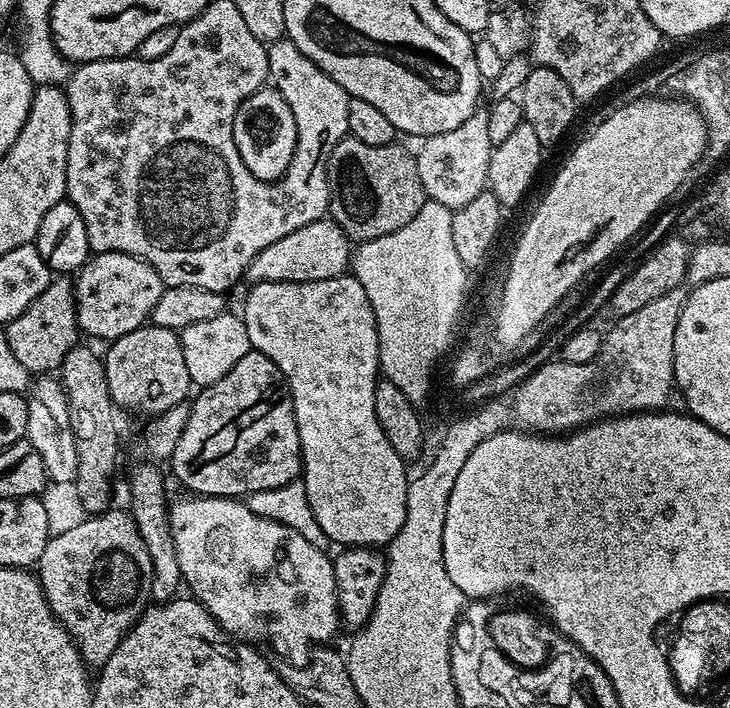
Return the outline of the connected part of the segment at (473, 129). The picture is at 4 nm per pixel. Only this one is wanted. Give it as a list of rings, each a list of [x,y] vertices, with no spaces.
[[[478,106],[458,129],[428,136],[421,141],[422,146],[415,153],[416,165],[424,193],[431,201],[456,211],[485,191],[494,147],[490,142],[489,124],[489,107]]]

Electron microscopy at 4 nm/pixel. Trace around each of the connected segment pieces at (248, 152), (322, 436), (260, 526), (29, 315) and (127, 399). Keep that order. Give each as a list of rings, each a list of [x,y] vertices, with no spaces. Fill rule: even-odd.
[[[262,87],[240,103],[234,118],[234,146],[238,146],[238,154],[254,178],[271,182],[286,174],[296,149],[296,123],[286,98],[276,87]]]
[[[352,274],[335,276],[329,280],[318,282],[302,282],[291,284],[290,282],[276,282],[270,280],[261,284],[253,284],[247,289],[248,297],[244,300],[242,317],[246,331],[249,335],[251,347],[257,352],[266,354],[278,370],[282,370],[284,380],[288,384],[288,396],[292,402],[292,409],[298,422],[298,434],[300,435],[300,459],[302,461],[302,481],[306,490],[306,498],[309,499],[310,508],[313,510],[317,522],[325,532],[329,541],[338,546],[383,546],[391,545],[393,538],[402,530],[402,522],[406,522],[406,494],[408,493],[408,481],[410,472],[407,472],[404,457],[390,446],[390,438],[386,438],[384,431],[380,429],[378,414],[374,408],[374,394],[378,377],[381,375],[379,362],[379,338],[378,326],[375,324],[374,310],[371,309],[366,290],[362,288],[356,277]]]
[[[193,495],[192,500],[180,500],[171,505],[168,509],[170,518],[170,530],[174,538],[174,550],[178,554],[178,566],[180,575],[186,588],[189,588],[195,600],[204,605],[217,624],[224,629],[225,633],[233,634],[237,632],[240,636],[273,636],[272,648],[280,656],[285,656],[292,664],[304,664],[308,660],[308,647],[311,644],[320,644],[323,640],[328,640],[336,632],[336,627],[341,627],[339,602],[336,597],[335,570],[333,561],[328,552],[323,548],[316,548],[292,528],[287,528],[278,521],[267,520],[251,512],[247,503],[241,502],[236,498],[221,498],[218,496],[197,496]]]
[[[60,278],[51,280],[46,290],[42,290],[42,294],[38,294],[38,298],[34,298],[34,302],[30,302],[30,306],[18,314],[18,318],[7,321],[3,331],[10,350],[14,350],[15,358],[22,362],[28,372],[48,374],[59,369],[66,354],[70,354],[70,350],[78,344],[76,289],[73,281]]]
[[[141,326],[111,341],[107,348],[108,353],[103,353],[102,359],[112,403],[117,409],[129,408],[151,418],[189,399],[188,388],[193,383],[186,370],[181,337],[173,329]]]

